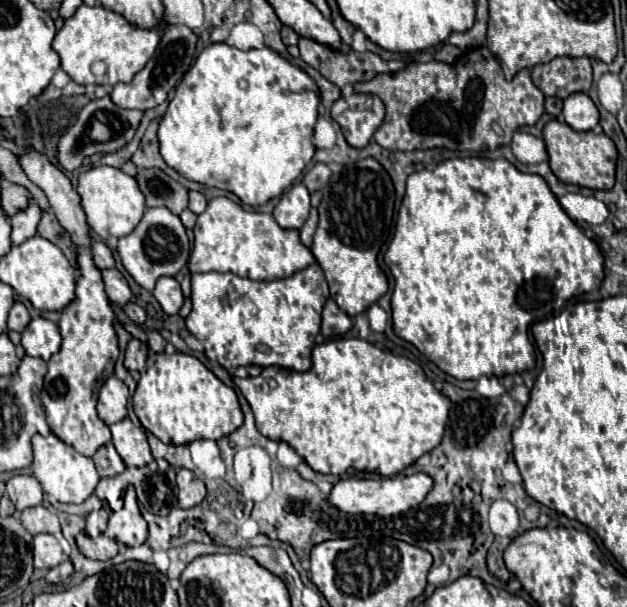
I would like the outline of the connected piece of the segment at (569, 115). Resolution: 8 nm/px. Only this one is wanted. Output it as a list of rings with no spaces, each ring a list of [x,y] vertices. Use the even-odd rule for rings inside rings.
[[[571,94],[565,98],[563,118],[573,130],[593,130],[599,124],[599,110],[587,94]]]

